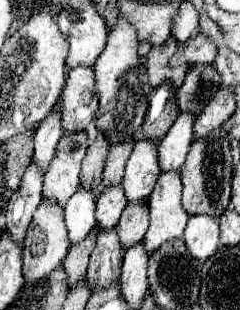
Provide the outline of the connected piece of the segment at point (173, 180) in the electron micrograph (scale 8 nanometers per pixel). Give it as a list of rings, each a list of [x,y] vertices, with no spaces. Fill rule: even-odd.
[[[179,172],[161,174],[153,194],[149,196],[149,230],[143,238],[145,252],[151,256],[161,244],[183,236],[189,216],[181,208],[181,178]]]

